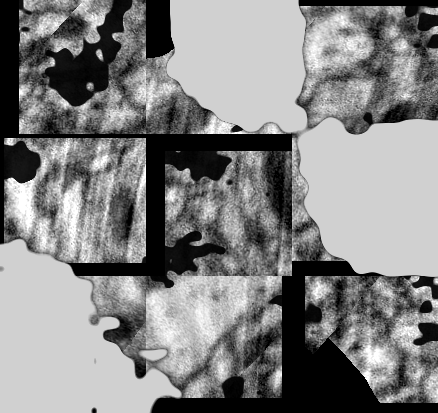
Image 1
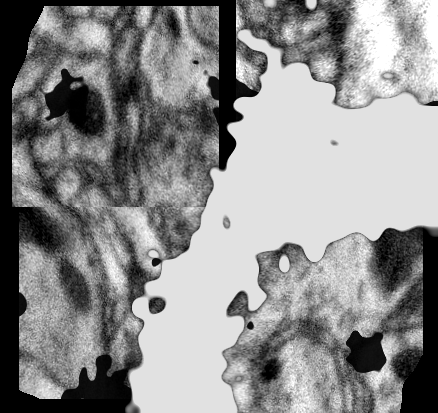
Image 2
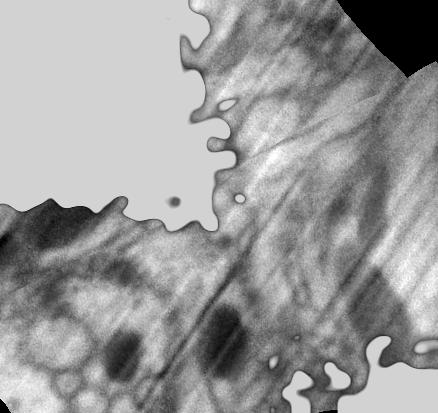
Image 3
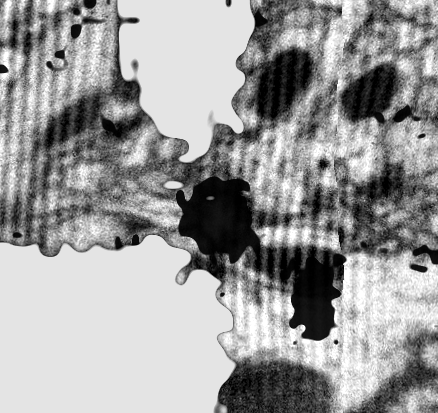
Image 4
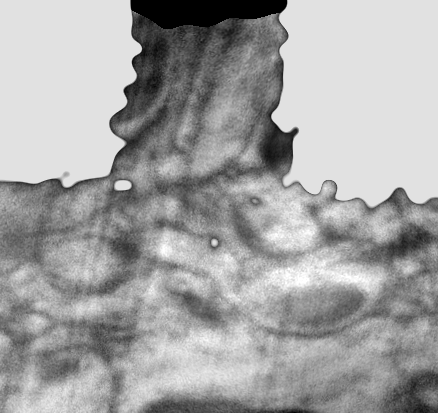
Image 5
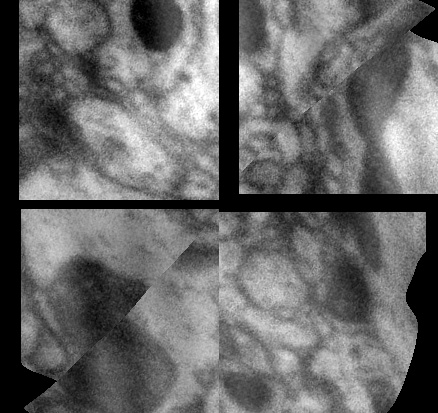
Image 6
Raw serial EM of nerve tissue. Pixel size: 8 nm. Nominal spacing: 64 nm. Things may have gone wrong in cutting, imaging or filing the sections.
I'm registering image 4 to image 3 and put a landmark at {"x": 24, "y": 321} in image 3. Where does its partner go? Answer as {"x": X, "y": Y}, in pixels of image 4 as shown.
{"x": 423, "y": 178}

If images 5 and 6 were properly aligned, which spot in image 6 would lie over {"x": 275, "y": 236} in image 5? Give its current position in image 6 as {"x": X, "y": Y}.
{"x": 199, "y": 121}

